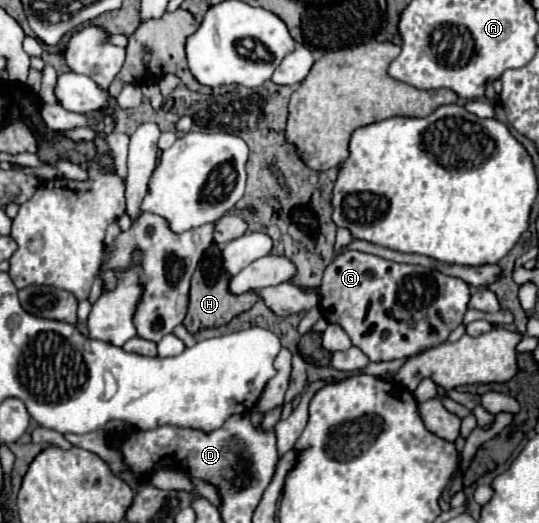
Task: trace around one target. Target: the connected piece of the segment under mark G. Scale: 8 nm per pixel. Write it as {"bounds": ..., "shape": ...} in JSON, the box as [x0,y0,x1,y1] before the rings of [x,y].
{"bounds":[319,250,469,362],"shape":[[[345,250],[335,256],[335,260],[325,268],[321,286],[319,286],[319,306],[323,318],[329,324],[341,326],[353,346],[361,348],[371,362],[409,358],[421,350],[443,344],[449,334],[463,322],[463,314],[469,302],[469,286],[453,276],[445,276],[439,270],[389,262],[377,258],[375,254],[361,254],[359,250]]]}

